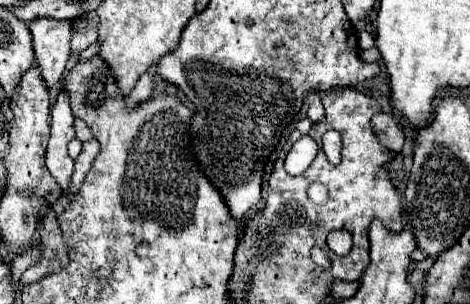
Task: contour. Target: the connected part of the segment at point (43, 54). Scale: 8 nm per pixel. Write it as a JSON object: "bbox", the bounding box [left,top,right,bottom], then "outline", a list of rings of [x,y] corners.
{"bbox":[28,18,72,86],"outline":[[[34,18],[28,28],[34,38],[34,54],[42,78],[46,86],[54,86],[62,80],[62,72],[72,52],[72,20]]]}

